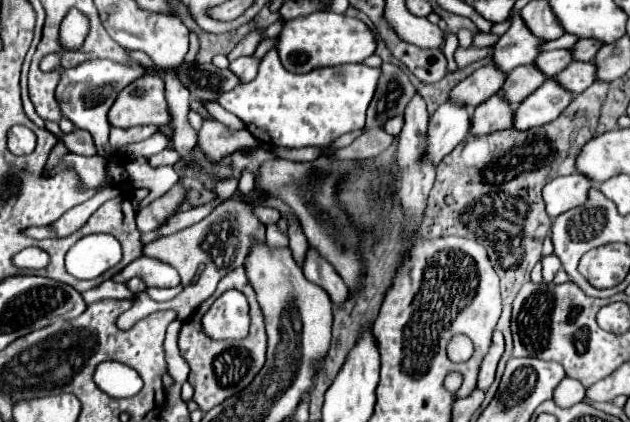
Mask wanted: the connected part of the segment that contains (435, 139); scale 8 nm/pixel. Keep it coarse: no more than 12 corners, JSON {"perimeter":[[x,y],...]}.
{"perimeter":[[446,100],[428,124],[438,164],[470,134],[474,108]]}

